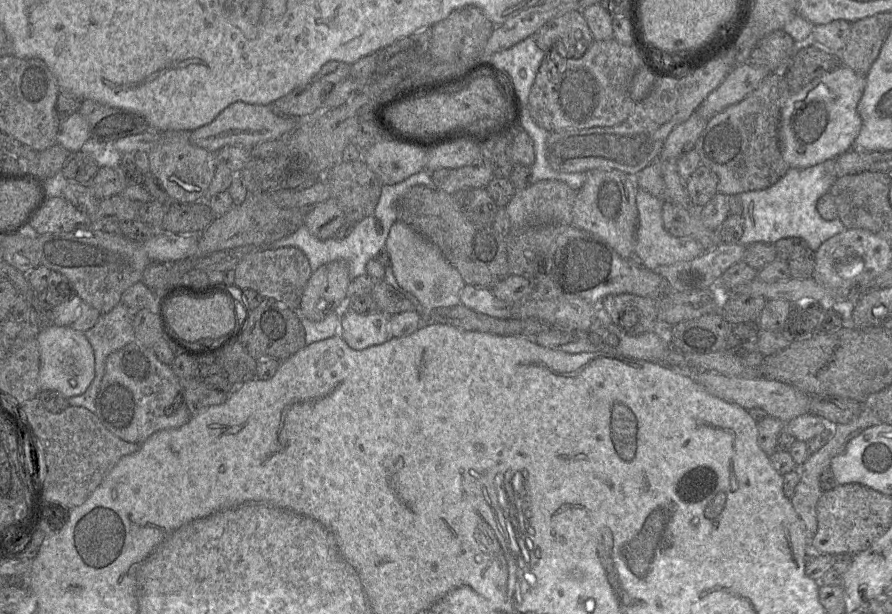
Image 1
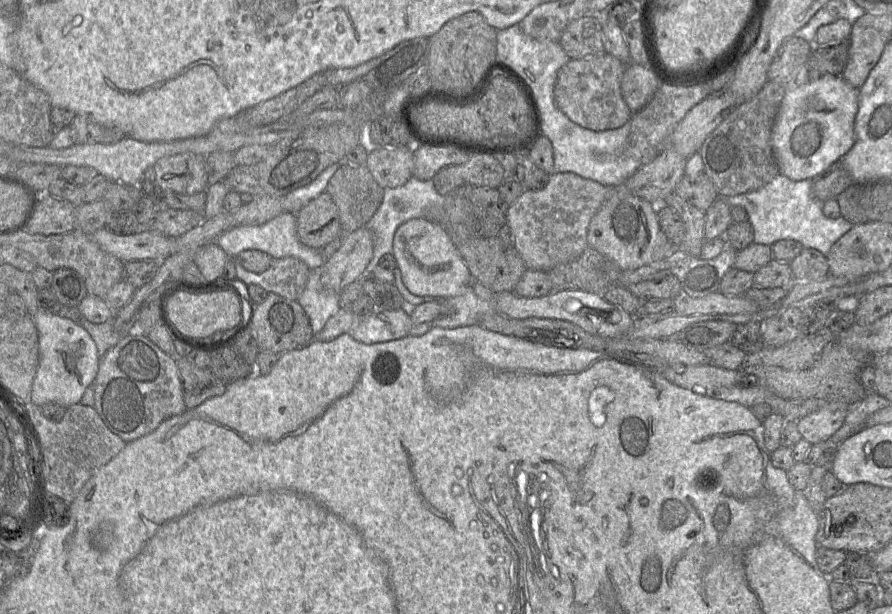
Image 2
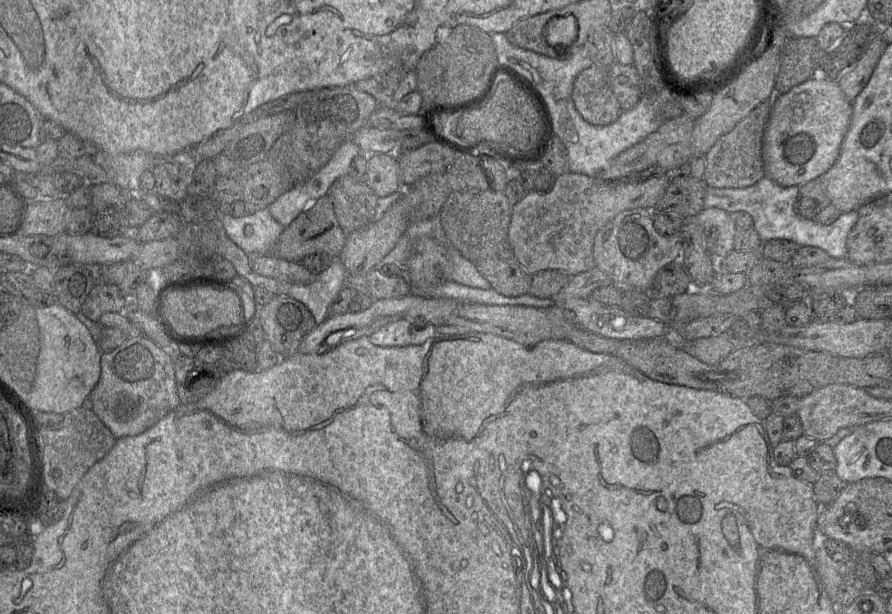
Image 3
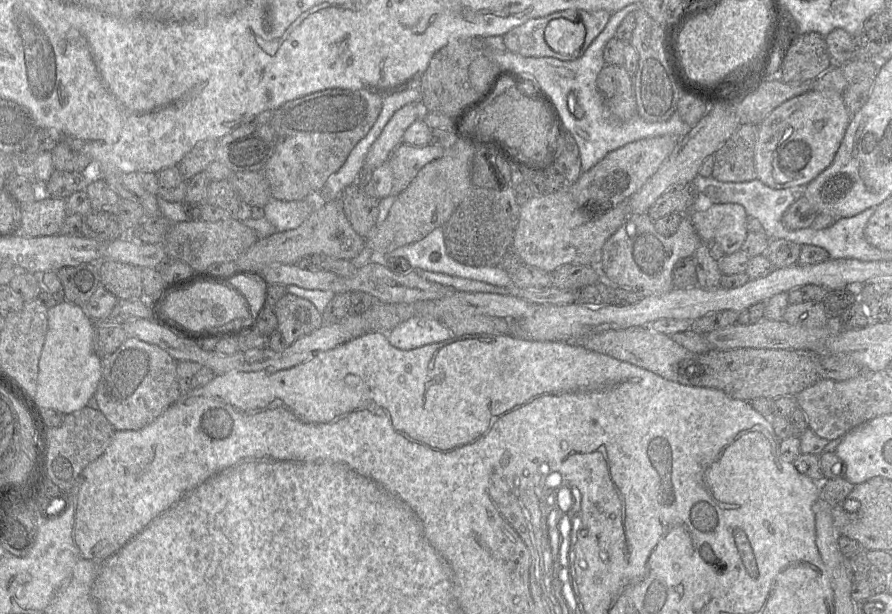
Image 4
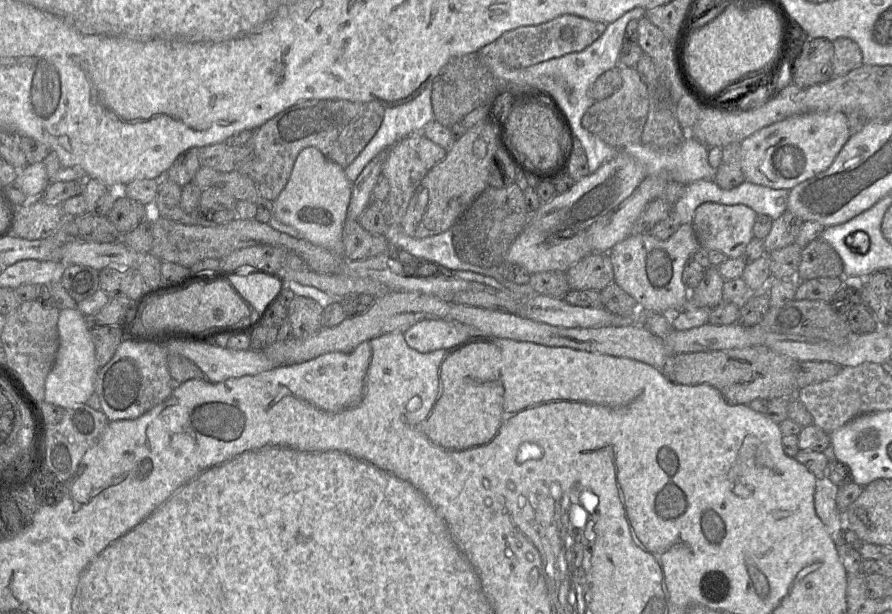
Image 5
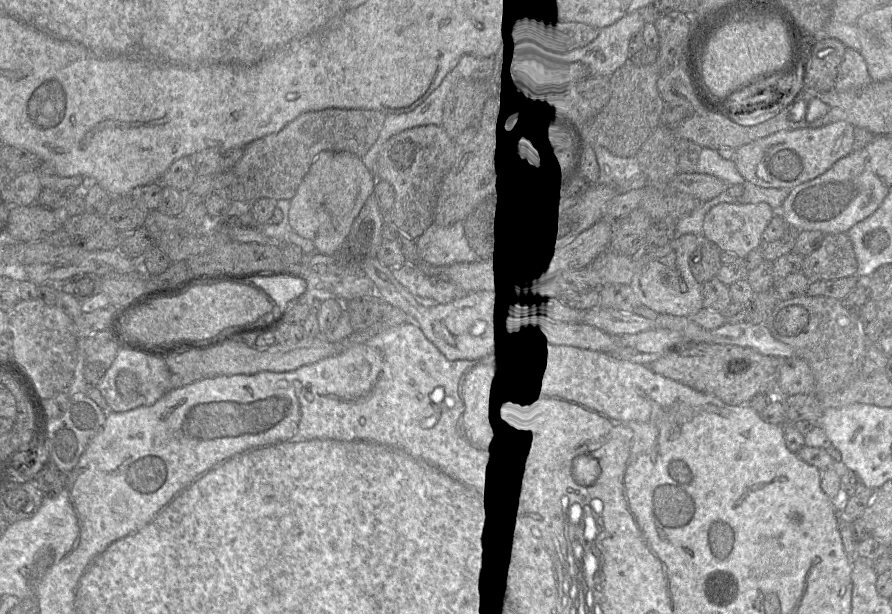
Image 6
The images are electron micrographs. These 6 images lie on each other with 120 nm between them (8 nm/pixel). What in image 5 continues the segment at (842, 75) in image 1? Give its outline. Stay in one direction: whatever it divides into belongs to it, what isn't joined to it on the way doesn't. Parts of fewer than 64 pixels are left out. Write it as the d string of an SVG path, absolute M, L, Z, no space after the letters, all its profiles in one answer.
M843 112L805 113L766 126L741 142L741 166L747 182L790 191L825 171L850 138Z

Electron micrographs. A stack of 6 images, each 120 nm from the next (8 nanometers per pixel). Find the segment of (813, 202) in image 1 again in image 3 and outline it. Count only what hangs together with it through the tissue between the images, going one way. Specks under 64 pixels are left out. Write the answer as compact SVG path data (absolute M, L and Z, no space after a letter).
M768 176L745 188L713 188L707 187L704 198L704 208L720 208L729 213L747 212L753 219L753 227L763 242L771 239L786 239L793 241L799 247L811 246L823 249L831 258L847 257L847 237L860 217L857 210L842 212L838 219L824 225L817 220L804 219L794 210L799 186L781 186Z

